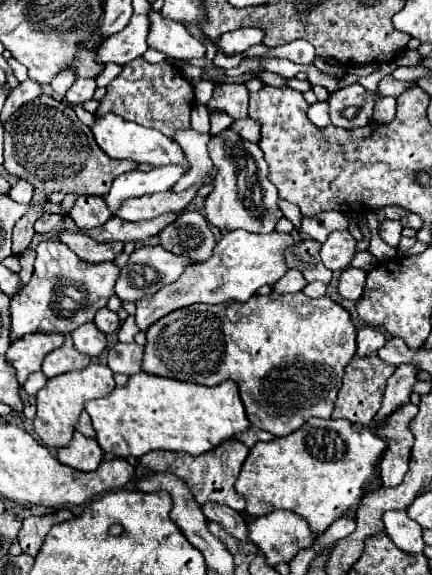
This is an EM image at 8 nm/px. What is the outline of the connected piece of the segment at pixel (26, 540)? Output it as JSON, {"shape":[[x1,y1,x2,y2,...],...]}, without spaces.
{"shape":[[58,510,54,514,46,514,46,516,30,516,26,520,22,520,22,528,18,532,18,542,22,546,22,552,28,556,36,556,46,534,50,532,50,528,54,524,60,524,64,520,72,520,74,514,70,510]]}

